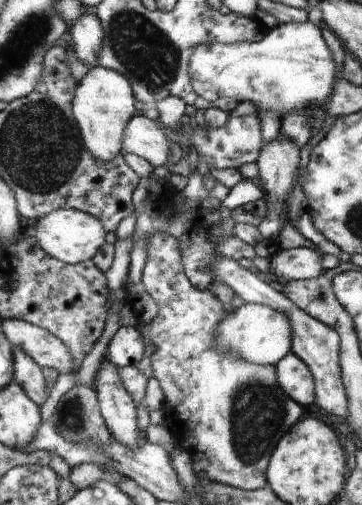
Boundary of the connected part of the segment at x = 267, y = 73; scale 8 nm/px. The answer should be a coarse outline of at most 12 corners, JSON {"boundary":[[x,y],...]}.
{"boundary":[[279,23],[259,41],[200,44],[207,101],[310,118],[339,73],[320,31]]}

